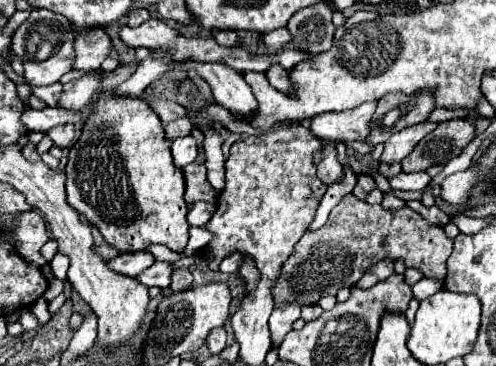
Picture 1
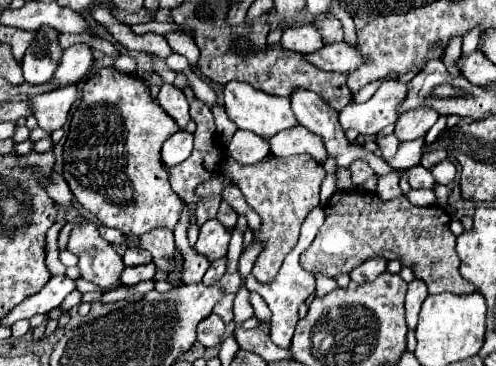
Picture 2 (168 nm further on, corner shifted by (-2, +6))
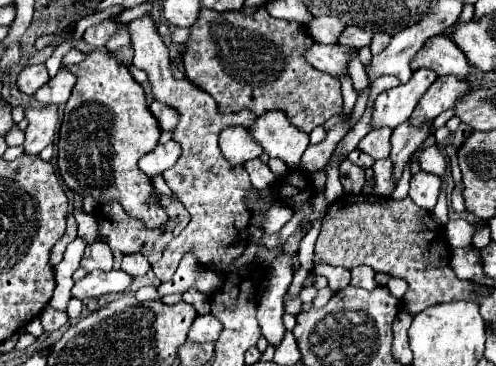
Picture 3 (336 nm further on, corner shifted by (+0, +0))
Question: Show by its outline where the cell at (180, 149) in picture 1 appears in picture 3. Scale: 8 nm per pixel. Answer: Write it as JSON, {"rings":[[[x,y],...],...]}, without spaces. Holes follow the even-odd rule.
{"rings":[[[168,142],[168,144],[160,144],[156,146],[152,152],[148,152],[146,156],[140,158],[138,162],[138,168],[144,172],[144,174],[150,174],[150,176],[158,176],[162,174],[164,170],[168,170],[170,166],[174,166],[174,162],[178,162],[182,154],[182,148],[178,146],[178,142]]]}

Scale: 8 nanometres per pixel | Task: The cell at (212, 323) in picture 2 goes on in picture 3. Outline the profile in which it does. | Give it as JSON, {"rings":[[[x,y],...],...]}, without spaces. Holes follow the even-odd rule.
{"rings":[[[204,314],[204,316],[198,316],[190,326],[188,340],[196,344],[208,344],[208,342],[214,344],[220,332],[222,332],[222,324],[212,314]]]}

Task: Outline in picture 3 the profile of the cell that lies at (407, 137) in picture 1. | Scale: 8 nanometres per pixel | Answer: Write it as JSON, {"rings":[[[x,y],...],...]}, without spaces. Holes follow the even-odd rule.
{"rings":[[[442,76],[436,78],[436,82],[426,90],[426,94],[420,98],[418,106],[414,108],[414,114],[410,116],[410,126],[422,126],[422,122],[434,120],[440,112],[454,106],[454,102],[468,90],[468,82],[458,80],[456,76]]]}

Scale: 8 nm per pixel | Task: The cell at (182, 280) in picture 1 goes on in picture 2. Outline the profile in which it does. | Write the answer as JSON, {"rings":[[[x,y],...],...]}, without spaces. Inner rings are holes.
{"rings":[[[158,228],[154,232],[146,232],[142,236],[128,234],[126,236],[126,246],[128,248],[144,248],[144,250],[148,250],[152,254],[154,264],[160,270],[174,272],[174,260],[172,258],[174,258],[176,246],[174,246],[174,234],[172,234],[172,230]]]}

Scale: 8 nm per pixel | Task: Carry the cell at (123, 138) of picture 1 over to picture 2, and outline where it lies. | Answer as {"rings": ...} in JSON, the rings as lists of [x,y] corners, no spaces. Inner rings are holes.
{"rings":[[[112,66],[96,68],[86,76],[82,100],[72,114],[68,136],[64,142],[64,178],[72,194],[82,204],[82,208],[98,218],[98,222],[110,228],[118,228],[122,234],[144,234],[162,226],[174,230],[184,208],[180,196],[172,192],[168,170],[164,168],[164,164],[160,164],[158,156],[164,140],[176,134],[180,128],[160,108],[160,104],[152,100],[154,98],[150,96],[148,86],[136,76],[120,72]]]}

